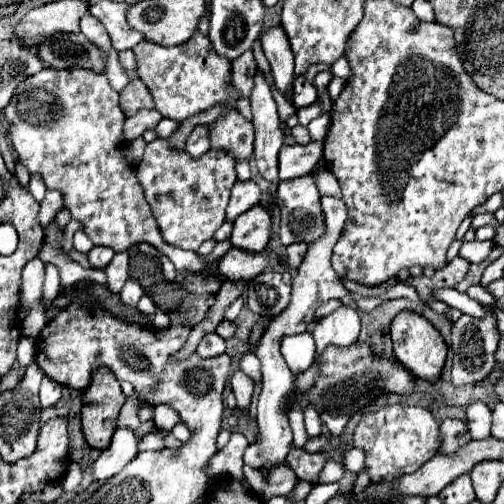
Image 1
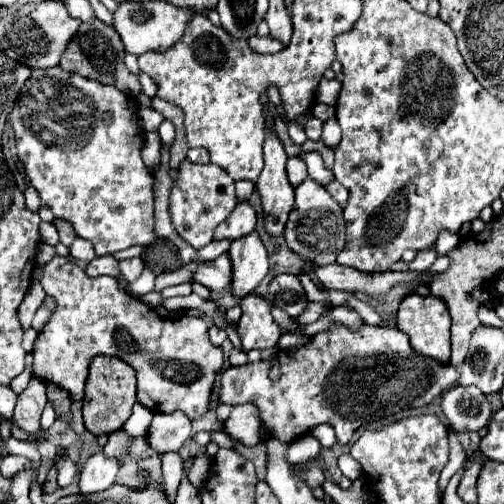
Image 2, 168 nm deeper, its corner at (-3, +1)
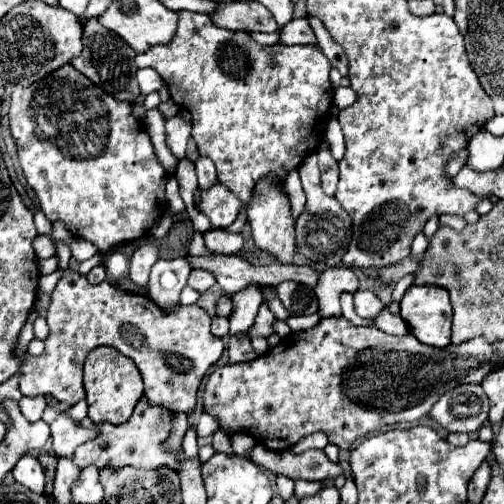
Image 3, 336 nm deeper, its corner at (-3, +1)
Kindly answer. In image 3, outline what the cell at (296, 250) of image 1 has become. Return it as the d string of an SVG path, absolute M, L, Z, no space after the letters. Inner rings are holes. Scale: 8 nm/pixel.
M387 309L375 319L375 325L385 331L385 333L393 333L393 335L407 335L409 327L407 323L399 317L399 315L391 315Z

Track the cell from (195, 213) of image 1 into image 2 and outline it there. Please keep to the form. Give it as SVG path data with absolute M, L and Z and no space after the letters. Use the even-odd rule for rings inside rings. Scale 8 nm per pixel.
M183 159L183 163L177 169L177 179L171 187L171 197L169 197L171 223L183 241L187 241L195 249L201 249L207 243L211 243L215 227L227 219L235 203L237 203L235 181L231 181L227 171L215 167L213 163L197 165L191 163L189 159Z

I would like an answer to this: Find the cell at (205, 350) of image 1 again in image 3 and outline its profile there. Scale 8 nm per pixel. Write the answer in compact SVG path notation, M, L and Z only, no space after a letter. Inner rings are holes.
M213 317L213 323L211 323L211 333L215 337L227 337L229 335L229 319L227 317Z

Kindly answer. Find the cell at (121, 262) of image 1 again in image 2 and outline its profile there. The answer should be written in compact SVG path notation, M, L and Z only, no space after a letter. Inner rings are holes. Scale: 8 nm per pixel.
M139 257L135 259L125 259L125 261L119 261L119 269L121 269L121 277L127 281L127 283L133 283L137 281L137 277L141 275L143 271L143 261Z

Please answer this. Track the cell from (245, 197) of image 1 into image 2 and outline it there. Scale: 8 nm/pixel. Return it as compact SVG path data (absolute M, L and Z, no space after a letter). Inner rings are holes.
M249 201L237 203L231 215L215 229L215 239L239 239L255 229L255 209Z

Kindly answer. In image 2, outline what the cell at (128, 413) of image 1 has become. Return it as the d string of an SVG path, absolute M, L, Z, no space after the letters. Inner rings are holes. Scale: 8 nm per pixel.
M119 429L109 435L103 453L121 461L117 475L119 485L143 487L147 481L163 481L159 467L161 457L155 449L151 449L147 437L131 437L125 429Z

